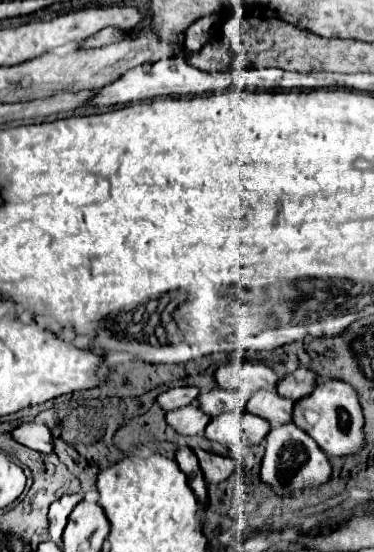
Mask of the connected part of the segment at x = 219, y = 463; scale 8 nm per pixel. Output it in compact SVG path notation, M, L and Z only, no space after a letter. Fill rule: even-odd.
M198 451L196 453L198 461L200 461L200 469L204 473L206 483L220 483L226 481L232 471L234 471L234 461L230 457L220 457L216 453L208 453L208 451Z

